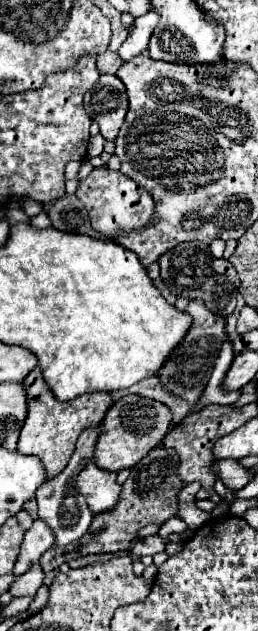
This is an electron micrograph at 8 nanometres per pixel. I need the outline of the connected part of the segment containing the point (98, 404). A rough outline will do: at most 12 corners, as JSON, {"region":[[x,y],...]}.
{"region":[[40,367],[22,381],[28,415],[18,451],[40,457],[48,479],[78,435],[98,425],[108,393],[60,403]]}

